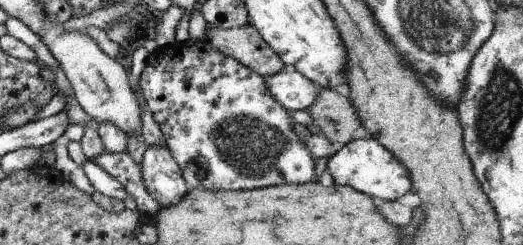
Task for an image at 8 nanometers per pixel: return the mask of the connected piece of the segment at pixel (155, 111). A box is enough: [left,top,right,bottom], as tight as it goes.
[138,38,315,190]

